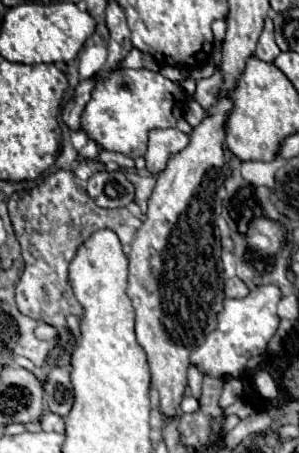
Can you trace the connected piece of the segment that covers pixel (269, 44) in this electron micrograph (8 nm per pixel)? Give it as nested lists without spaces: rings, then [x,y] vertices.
[[[267,17],[265,19],[265,29],[259,37],[259,43],[257,43],[257,51],[255,51],[255,57],[261,59],[261,61],[267,61],[267,63],[273,63],[275,57],[279,55],[279,47],[275,43],[275,37],[273,37],[273,21]]]

